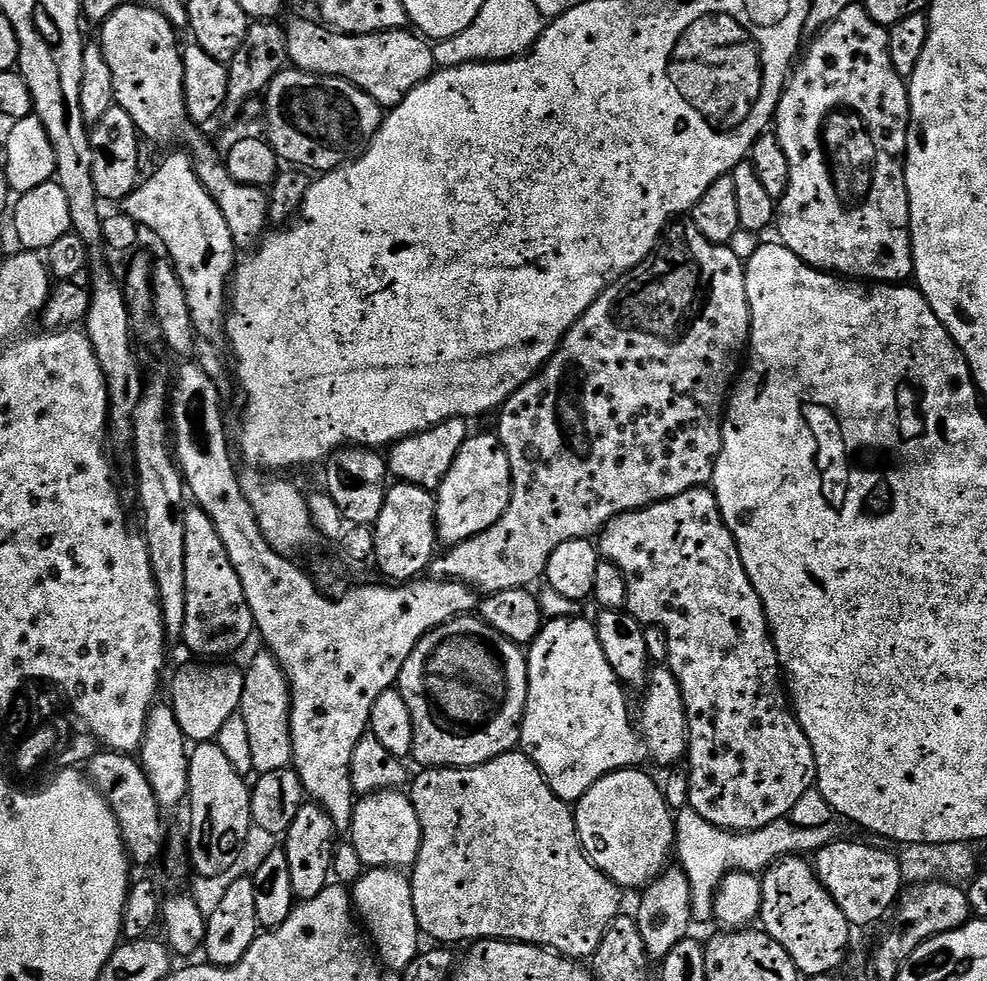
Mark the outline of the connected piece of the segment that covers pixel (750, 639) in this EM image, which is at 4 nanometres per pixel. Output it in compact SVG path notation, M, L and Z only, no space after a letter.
M711 487L691 488L669 500L652 504L648 508L640 508L636 512L627 512L616 516L605 526L598 536L598 551L605 561L608 560L624 575L624 584L628 587L626 608L635 620L645 626L657 624L664 631L664 640L668 643L667 667L674 674L680 687L684 713L688 719L688 750L686 765L688 764L688 800L687 807L693 808L706 822L719 828L731 828L734 832L752 832L775 820L791 817L794 806L806 790L816 784L816 759L814 750L797 722L793 709L790 707L789 697L786 695L785 685L782 683L782 669L776 647L772 641L772 634L768 631L768 615L764 612L764 604L760 595L750 582L746 570L740 561L740 552L736 548L736 540L730 530L724 525L720 517L720 508L716 505L716 496Z

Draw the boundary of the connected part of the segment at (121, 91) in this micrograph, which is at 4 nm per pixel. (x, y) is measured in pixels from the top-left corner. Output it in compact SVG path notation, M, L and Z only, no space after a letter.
M133 2L114 10L99 31L98 43L114 78L115 103L130 114L137 132L145 141L176 146L181 140L185 144L181 145L190 153L192 167L202 186L206 186L210 198L218 202L218 210L222 210L222 218L226 218L226 226L230 226L237 249L251 249L265 235L270 224L268 197L265 189L251 188L230 178L230 170L221 153L219 156L215 146L204 140L200 133L203 131L188 119L184 105L184 57L181 49L176 49L177 29L160 12Z

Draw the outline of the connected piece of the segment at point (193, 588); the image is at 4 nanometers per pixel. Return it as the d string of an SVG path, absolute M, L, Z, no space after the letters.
M195 506L189 507L185 514L185 530L186 530L186 536L185 536L185 566L186 566L186 620L185 620L185 628L184 628L184 635L182 637L182 644L185 644L186 647L189 648L190 651L193 652L193 657L196 658L228 658L231 656L228 656L231 654L231 652L236 652L239 650L240 647L243 646L244 643L247 642L248 639L251 638L251 636L254 636L254 625L252 622L252 615L250 614L250 606L246 602L246 594L242 590L242 582L238 582L238 574L234 570L234 566L230 566L230 558L226 558L226 546L222 546L222 538L218 538L218 530L214 530L214 522L210 522L210 518L203 512L202 509L197 508Z

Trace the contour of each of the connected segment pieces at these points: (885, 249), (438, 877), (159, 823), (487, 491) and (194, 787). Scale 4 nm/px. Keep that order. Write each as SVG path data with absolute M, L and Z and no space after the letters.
M859 3L850 6L850 10L842 10L834 22L830 22L815 37L816 40L803 53L802 59L795 65L794 71L787 77L784 93L776 107L774 131L786 156L790 168L788 189L778 201L775 231L780 231L779 243L790 249L798 258L802 258L813 268L819 268L840 278L855 278L860 282L883 282L885 284L900 284L913 275L912 270L912 232L910 226L910 206L908 191L904 177L904 155L908 153L908 122L910 106L908 105L908 86L905 77L899 76L890 62L890 46L888 45L888 28L874 22L868 11Z
M513 750L473 768L430 768L421 773L416 781L411 781L413 784L410 789L412 805L420 819L422 830L420 853L410 869L414 914L418 918L421 933L427 939L429 936L432 942L439 942L444 946L456 946L459 940L510 940L518 944L538 944L542 948L551 948L577 962L591 958L598 950L598 942L602 942L602 934L606 934L606 926L610 926L615 916L621 915L622 890L588 861L588 855L580 844L580 836L576 833L573 809L566 801L559 800L554 790L550 790L546 778L538 770L538 766L534 766L532 759L519 750Z
M97 750L94 758L88 760L86 775L114 814L124 839L124 851L127 852L129 861L133 865L154 863L166 848L164 820L160 817L163 816L162 810L158 806L158 798L154 798L150 778L146 778L139 759L126 752Z
M469 435L467 442L458 450L454 466L446 474L440 487L435 489L436 535L444 546L460 544L463 540L482 534L506 510L512 497L512 471L510 458L500 445L499 435Z
M200 742L191 749L188 758L188 798L187 807L192 807L192 825L188 828L186 837L186 856L192 859L196 876L220 875L229 870L238 859L246 842L247 832L253 826L252 811L250 810L250 798L252 792L246 790L242 776L234 766L230 766L230 758L222 754L222 750L214 742Z

